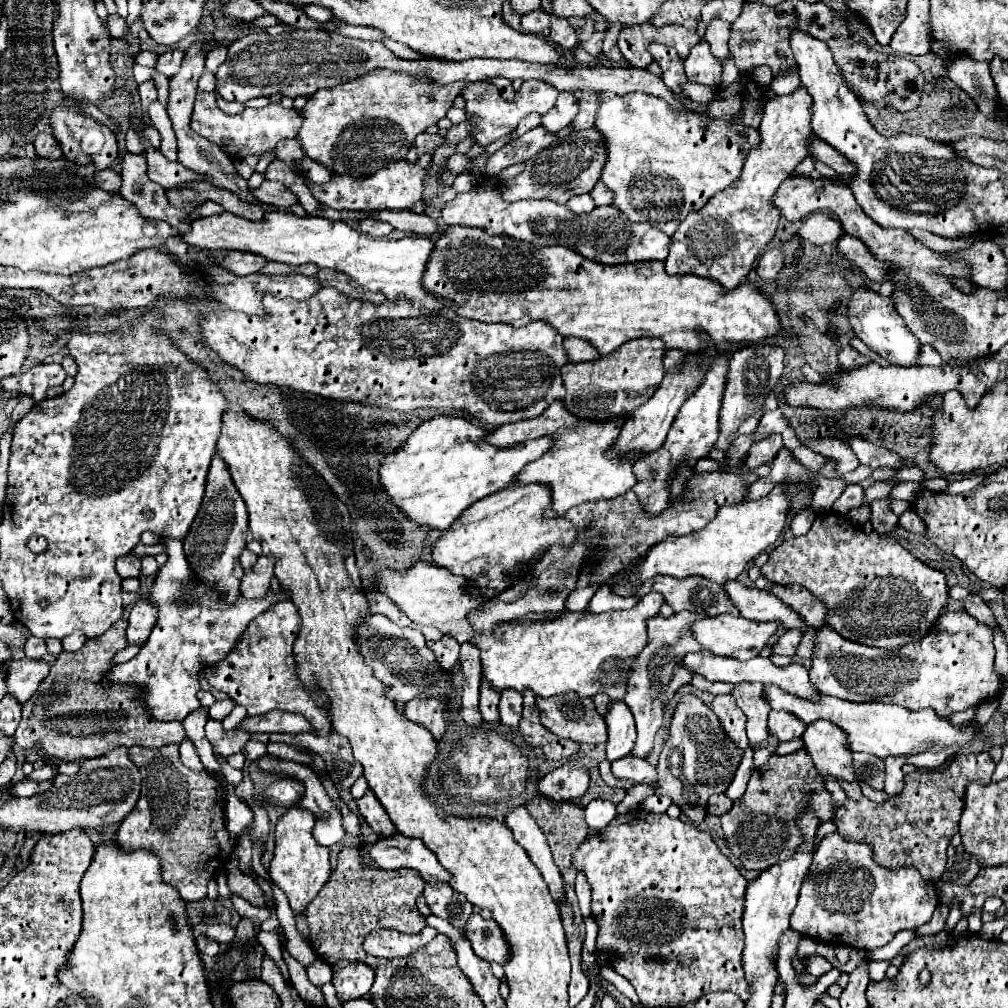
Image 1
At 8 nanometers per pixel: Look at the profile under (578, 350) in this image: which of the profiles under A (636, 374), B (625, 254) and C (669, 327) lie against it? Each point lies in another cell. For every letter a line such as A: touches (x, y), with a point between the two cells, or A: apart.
A: touches (583, 361)
B: apart
C: touches (587, 342)

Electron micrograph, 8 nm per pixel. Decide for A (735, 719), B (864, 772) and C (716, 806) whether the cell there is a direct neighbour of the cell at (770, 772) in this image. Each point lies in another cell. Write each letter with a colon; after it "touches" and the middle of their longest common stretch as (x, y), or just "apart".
A: apart
B: apart
C: touches (729, 809)

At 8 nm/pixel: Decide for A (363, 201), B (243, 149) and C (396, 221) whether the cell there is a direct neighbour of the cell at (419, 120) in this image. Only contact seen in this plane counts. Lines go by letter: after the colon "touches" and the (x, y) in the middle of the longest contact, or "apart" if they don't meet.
A: touches (369, 175)
B: touches (301, 122)
C: apart

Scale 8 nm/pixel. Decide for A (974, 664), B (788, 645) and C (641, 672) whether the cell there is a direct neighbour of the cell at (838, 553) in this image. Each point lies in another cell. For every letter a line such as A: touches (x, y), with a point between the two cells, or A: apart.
A: touches (878, 646)
B: apart
C: apart

